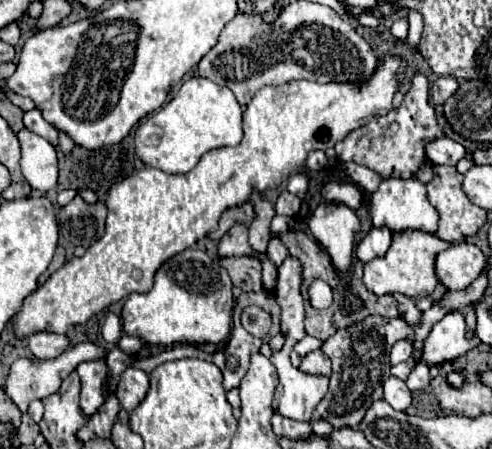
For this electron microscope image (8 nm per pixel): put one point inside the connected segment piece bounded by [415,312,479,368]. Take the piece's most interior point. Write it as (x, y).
(447, 341)

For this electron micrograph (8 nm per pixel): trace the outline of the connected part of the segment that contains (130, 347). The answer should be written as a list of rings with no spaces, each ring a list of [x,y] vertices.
[[[125,334],[125,336],[119,340],[119,346],[121,346],[123,352],[127,352],[129,356],[133,356],[133,354],[137,354],[137,352],[145,346],[145,342],[139,340],[139,338],[135,338],[135,336],[127,336],[127,334]]]

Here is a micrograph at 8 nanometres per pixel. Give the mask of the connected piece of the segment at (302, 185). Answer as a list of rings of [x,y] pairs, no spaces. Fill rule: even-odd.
[[[295,174],[289,178],[289,184],[287,184],[287,190],[299,198],[303,198],[307,194],[307,178],[305,174]]]

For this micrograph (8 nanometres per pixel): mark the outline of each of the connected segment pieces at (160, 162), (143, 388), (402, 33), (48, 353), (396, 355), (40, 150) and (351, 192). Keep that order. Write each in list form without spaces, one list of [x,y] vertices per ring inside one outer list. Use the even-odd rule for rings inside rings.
[[[193,76],[183,82],[169,104],[157,114],[141,120],[135,130],[135,154],[151,168],[159,168],[167,174],[187,174],[205,152],[221,146],[235,146],[241,138],[241,106],[235,94],[207,78]]]
[[[129,366],[123,374],[121,374],[121,380],[117,384],[117,390],[115,390],[115,396],[117,400],[121,402],[121,406],[131,412],[147,394],[147,388],[149,388],[149,376],[139,370],[139,368],[133,368]]]
[[[397,18],[391,26],[391,34],[397,38],[397,40],[403,40],[407,36],[407,28],[409,28],[409,22],[407,18]]]
[[[39,332],[29,338],[29,348],[37,360],[55,360],[67,350],[67,338],[51,332]]]
[[[405,338],[401,342],[397,342],[391,350],[391,364],[399,364],[399,362],[405,362],[409,360],[413,354],[413,340],[411,338]]]
[[[23,128],[19,134],[19,142],[21,142],[21,172],[27,178],[27,182],[31,184],[31,188],[39,190],[39,192],[49,192],[57,186],[57,154],[55,148],[41,138],[39,134]]]
[[[329,182],[321,188],[321,196],[327,202],[343,202],[353,210],[362,204],[361,189],[354,183]]]

